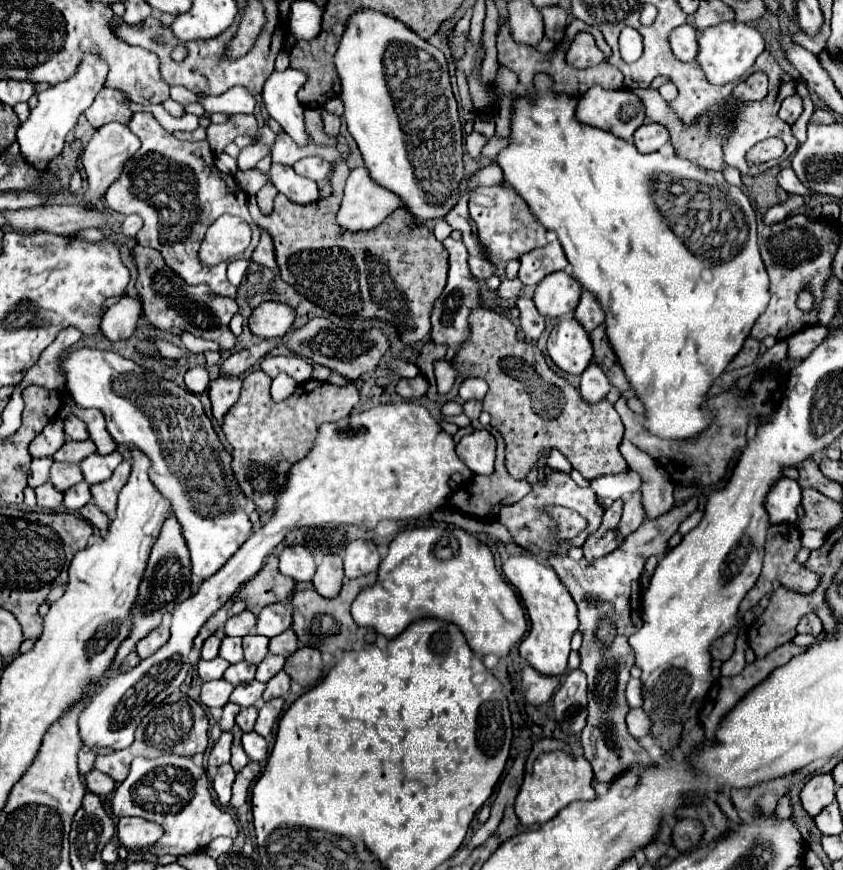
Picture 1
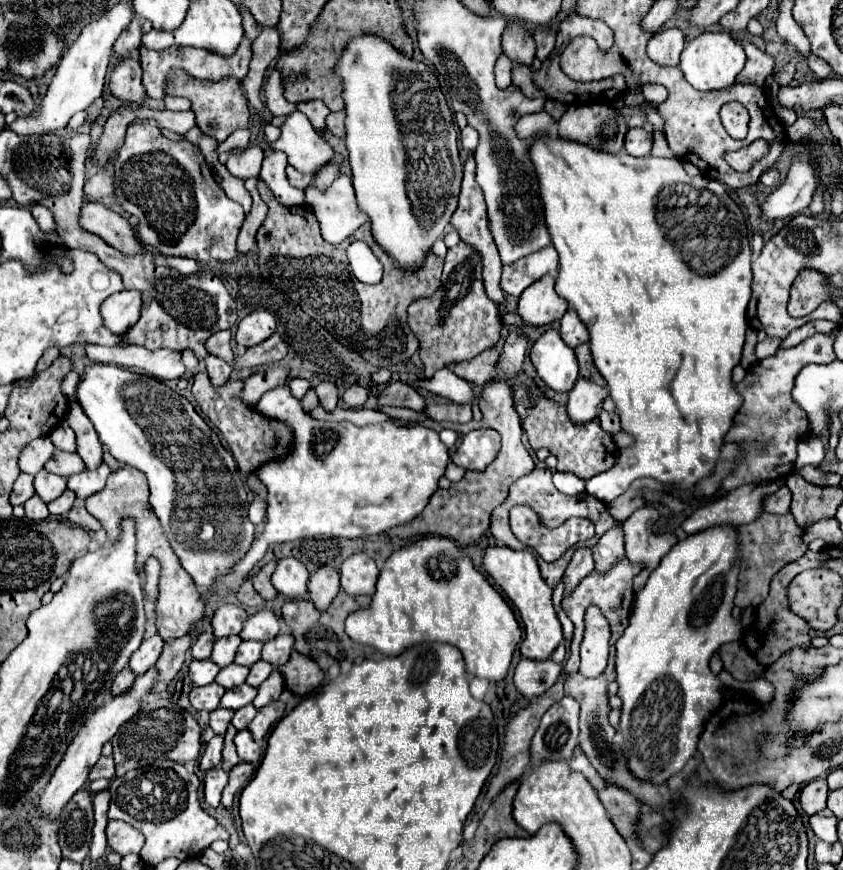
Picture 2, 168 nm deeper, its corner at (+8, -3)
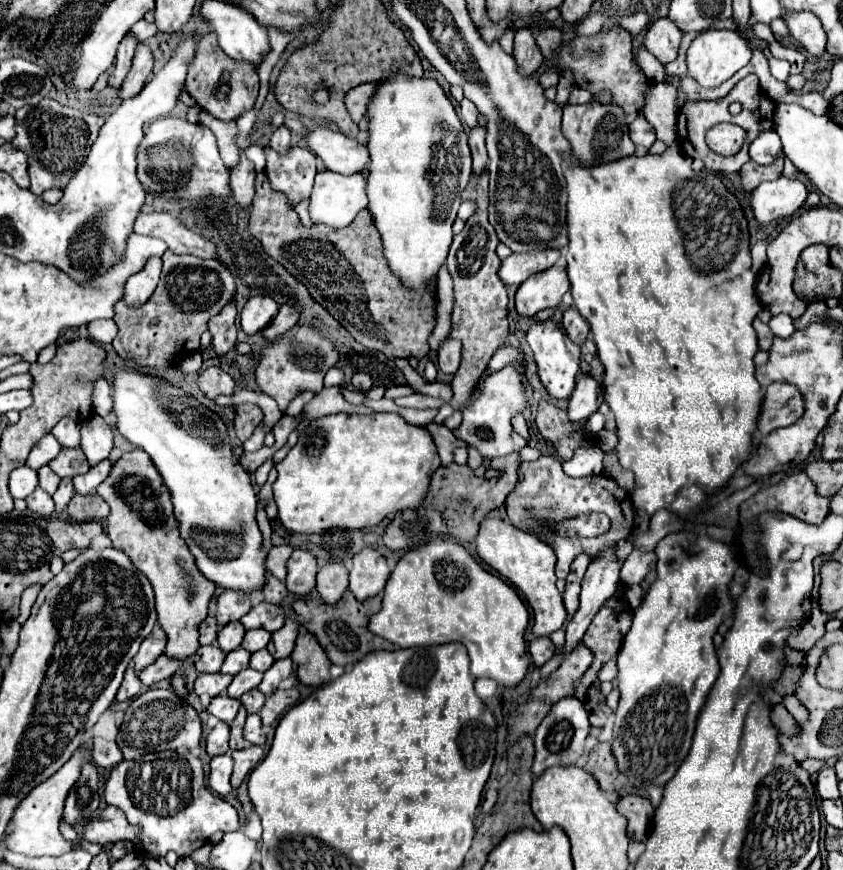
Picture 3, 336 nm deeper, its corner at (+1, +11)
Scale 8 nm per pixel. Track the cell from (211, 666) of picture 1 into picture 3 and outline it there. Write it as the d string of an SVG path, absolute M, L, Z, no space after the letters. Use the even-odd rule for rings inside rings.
M216 644L200 646L198 652L194 654L194 666L198 672L220 672L224 658L226 654Z

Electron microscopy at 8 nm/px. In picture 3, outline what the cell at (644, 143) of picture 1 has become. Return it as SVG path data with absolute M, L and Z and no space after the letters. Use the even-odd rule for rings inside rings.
M636 116L630 122L630 140L634 144L642 144L646 148L650 148L656 142L656 132L644 116Z

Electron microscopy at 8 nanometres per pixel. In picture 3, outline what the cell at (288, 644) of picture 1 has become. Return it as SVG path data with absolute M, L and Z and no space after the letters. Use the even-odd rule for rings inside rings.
M288 618L284 622L284 626L276 632L272 632L272 640L268 644L268 650L270 654L280 660L280 658L288 658L294 650L294 642L296 642L296 636L300 634L300 624L292 618Z

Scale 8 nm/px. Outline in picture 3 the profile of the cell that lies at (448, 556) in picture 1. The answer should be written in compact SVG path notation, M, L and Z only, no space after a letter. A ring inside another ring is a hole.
M434 538L420 550L406 552L396 564L382 598L382 608L372 616L372 632L400 648L438 646L460 642L470 656L474 678L492 678L498 686L518 686L530 666L524 632L528 610L518 594L494 574L488 574L462 546Z

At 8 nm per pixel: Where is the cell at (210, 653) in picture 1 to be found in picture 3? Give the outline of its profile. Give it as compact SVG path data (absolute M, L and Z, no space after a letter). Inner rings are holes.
M208 616L208 618L200 624L198 632L200 632L200 644L214 644L216 638L218 638L216 618L214 618L214 616Z

